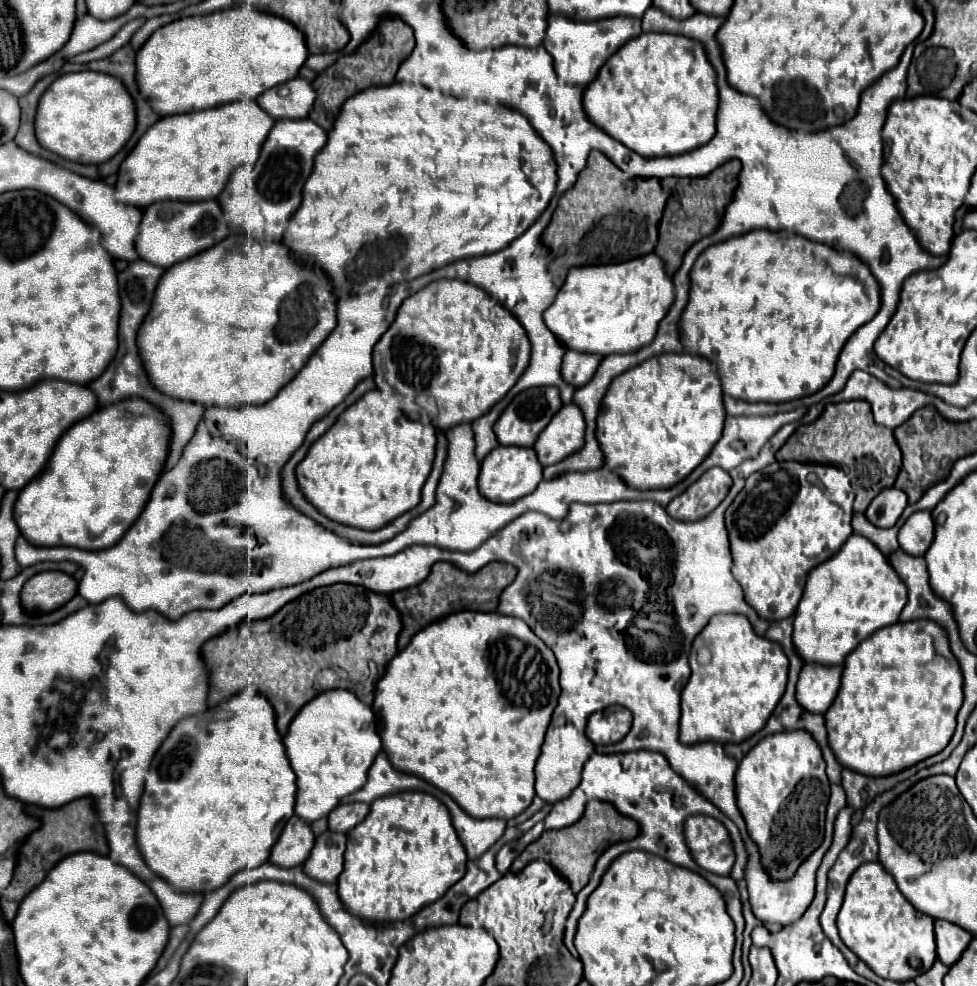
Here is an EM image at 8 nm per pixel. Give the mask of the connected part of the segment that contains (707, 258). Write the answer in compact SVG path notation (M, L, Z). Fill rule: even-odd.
M758 229L758 231L750 231L746 235L740 237L732 237L728 241L710 245L708 249L704 249L692 271L690 271L690 293L688 293L688 305L682 311L678 329L680 329L680 339L684 345L684 353L692 353L698 357L704 357L712 363L712 367L716 369L716 373L720 375L722 381L722 391L734 399L740 401L748 401L748 403L786 403L786 401L794 401L806 395L812 395L816 391L820 391L830 377L834 375L834 365L838 359L838 353L842 351L844 343L848 341L848 337L862 327L864 323L868 323L876 311L880 307L880 289L876 279L872 277L872 273L868 271L868 267L858 261L854 255L850 253L842 253L838 249L832 249L828 245L822 243L814 243L806 237L800 237L796 233L790 231L766 231L766 229Z

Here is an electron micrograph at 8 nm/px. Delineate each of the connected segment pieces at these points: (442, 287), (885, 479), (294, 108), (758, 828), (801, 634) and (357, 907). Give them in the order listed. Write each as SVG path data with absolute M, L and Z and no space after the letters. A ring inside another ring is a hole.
M440 279L420 289L418 293L404 299L400 305L394 323L382 335L374 351L374 383L380 393L386 397L396 397L398 409L410 419L426 423L430 421L436 429L450 429L462 423L472 423L484 413L490 411L518 381L530 361L530 341L526 331L504 309L500 303L492 301L486 291L458 281L458 279ZM426 395L434 399L438 411L430 415L424 407L418 405L418 397Z
M842 401L826 405L824 413L814 423L800 425L776 453L776 459L798 463L822 463L846 469L850 473L850 481L856 483L854 513L864 513L870 501L882 489L894 485L894 475L898 473L890 467L890 459L894 453L894 435L890 429L874 423L870 405L866 401Z
M290 79L262 93L256 101L274 119L302 119L312 109L316 93L306 79Z
M786 731L768 735L738 763L736 799L746 821L750 839L758 845L760 863L772 881L786 881L796 875L798 867L820 847L824 839L824 815L830 797L830 783L824 773L826 763L816 741L806 731Z
M850 535L844 547L826 563L816 567L806 581L806 591L794 615L792 641L804 663L842 665L860 641L874 631L898 623L898 615L906 605L906 585L868 539Z
M406 791L406 793L396 793L396 795L388 795L388 797L382 797L382 799L376 799L372 805L370 805L370 813L368 817L358 825L354 827L350 833L348 833L348 845L346 845L346 853L344 853L344 871L342 875L338 877L338 897L342 897L342 905L346 911L350 911L352 915L356 915L358 919L366 919L368 923L390 923L390 921L406 921L408 917L416 915L422 907L438 901L458 879L462 879L466 871L466 851L452 827L452 821L450 821L450 813L448 809L432 795L428 793L418 793L418 791Z

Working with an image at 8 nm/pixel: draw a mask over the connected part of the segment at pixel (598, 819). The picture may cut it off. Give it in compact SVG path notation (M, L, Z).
M590 801L586 805L586 811L582 815L582 819L578 819L574 825L570 827L564 827L564 829L558 829L558 831L544 831L542 837L534 843L530 843L522 853L520 857L512 863L510 871L512 873L518 873L522 871L530 861L536 861L542 859L546 863L550 863L568 883L570 883L570 889L574 893L578 893L590 879L590 873L594 869L594 863L596 859L602 855L602 851L608 847L608 845L614 845L618 841L626 841L626 839L632 839L638 835L638 823L620 815L610 803L602 803L602 801Z

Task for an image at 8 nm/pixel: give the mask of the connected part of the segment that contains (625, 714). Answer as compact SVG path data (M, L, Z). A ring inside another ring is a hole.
M612 705L604 711L590 715L586 725L586 737L594 745L610 745L620 741L632 727L632 715L620 705Z

